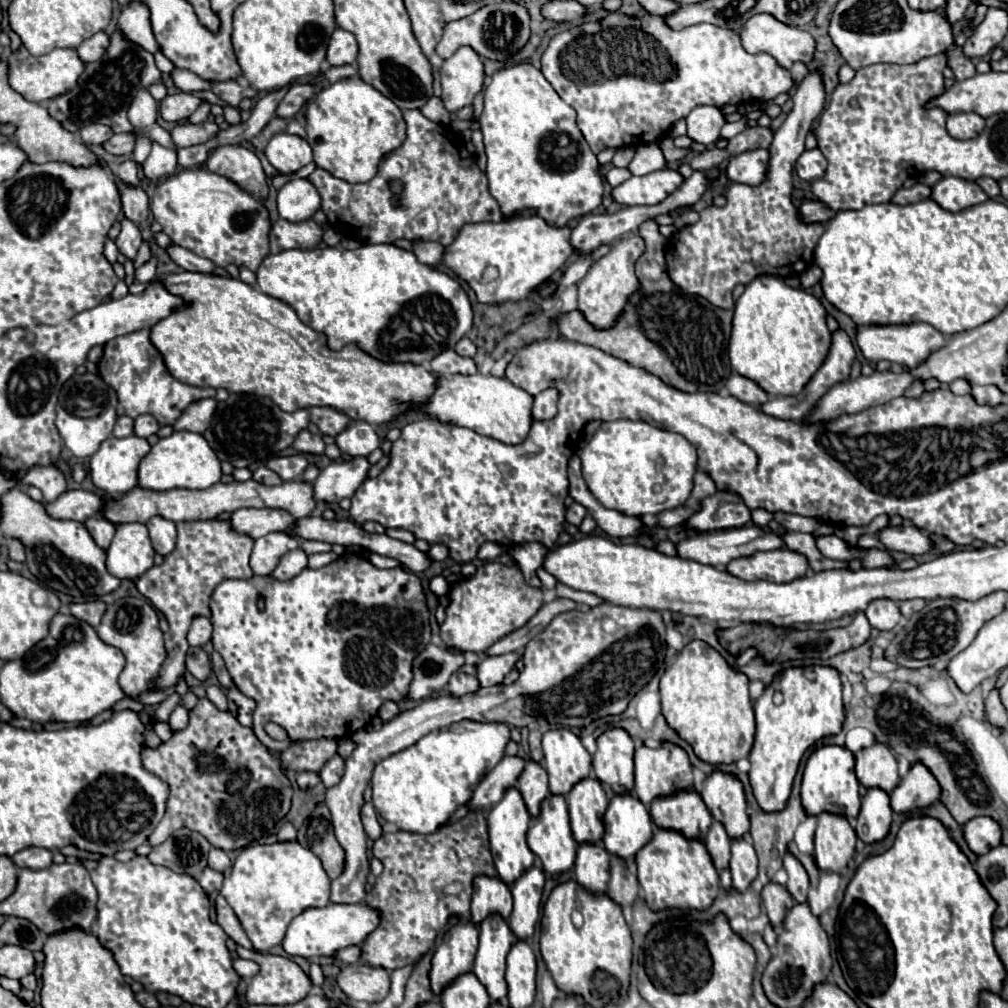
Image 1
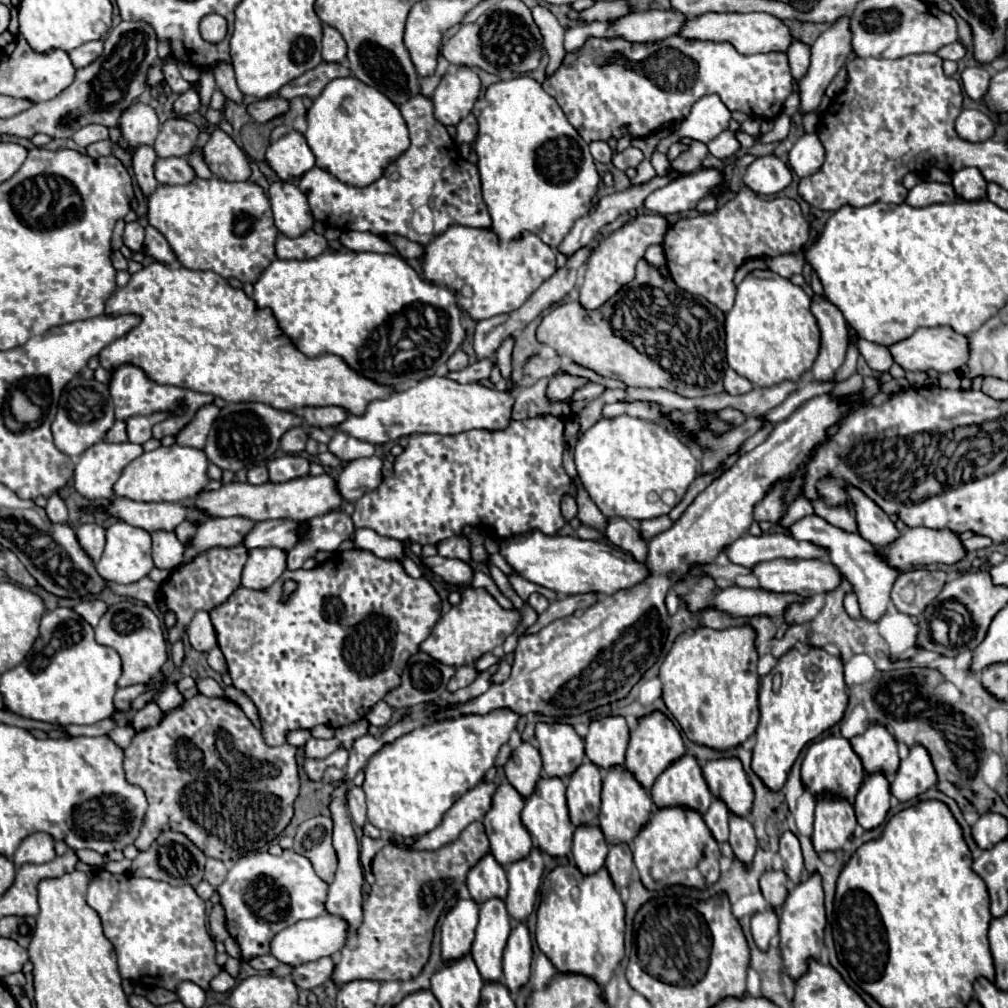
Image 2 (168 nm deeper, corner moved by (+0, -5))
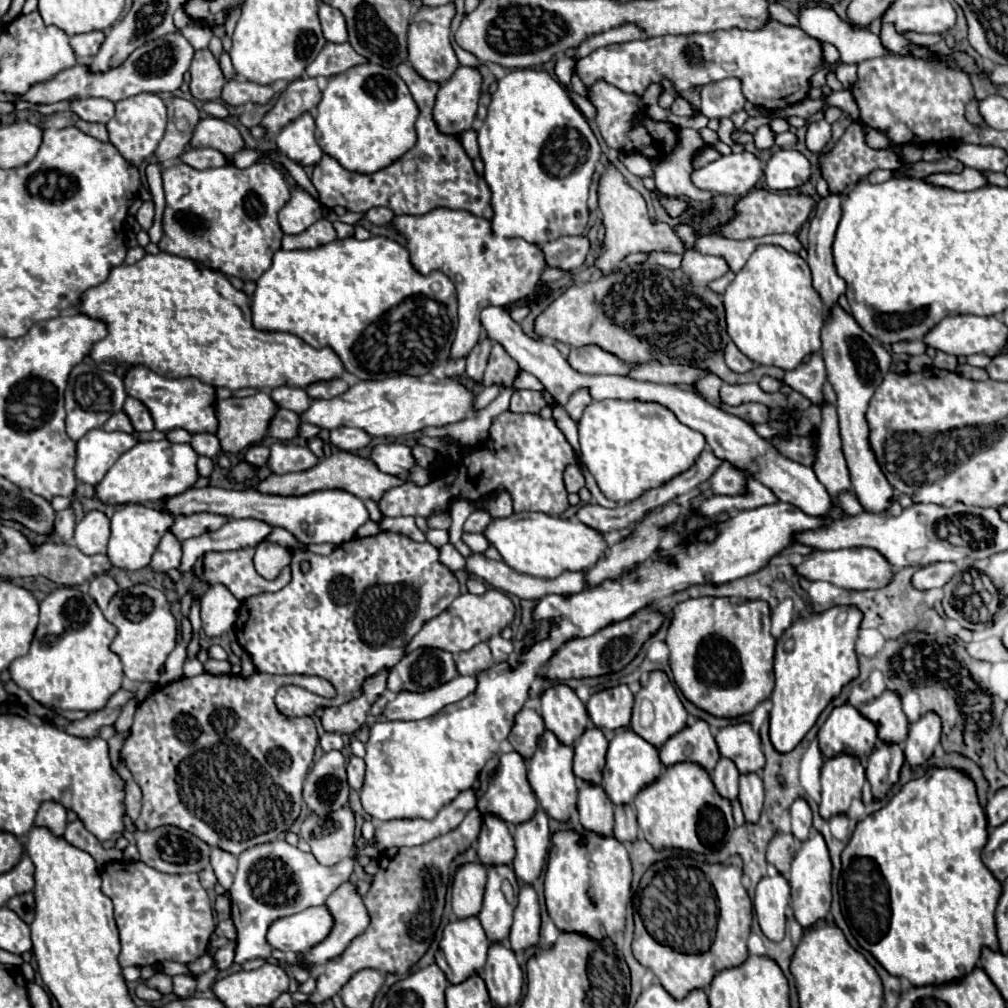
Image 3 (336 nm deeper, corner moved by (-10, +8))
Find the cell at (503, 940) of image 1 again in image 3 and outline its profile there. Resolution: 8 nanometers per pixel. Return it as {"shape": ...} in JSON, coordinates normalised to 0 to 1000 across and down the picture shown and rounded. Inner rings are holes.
{"shape":[[[493,857],[483,861],[483,879],[479,889],[479,901],[475,905],[475,915],[481,921],[481,927],[487,935],[501,935],[503,927],[507,923],[507,911],[509,911],[509,899],[501,893],[497,885],[497,875],[503,871],[511,885],[515,883],[513,869],[505,857]]]}

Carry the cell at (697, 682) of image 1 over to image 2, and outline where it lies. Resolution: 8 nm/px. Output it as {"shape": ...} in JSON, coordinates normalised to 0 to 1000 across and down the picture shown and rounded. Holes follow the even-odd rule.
{"shape":[[[695,622],[670,634],[656,660],[654,674],[658,678],[658,695],[684,735],[709,745],[723,745],[749,727],[753,715],[753,652],[747,634],[749,626],[745,622],[725,622],[719,626]]]}

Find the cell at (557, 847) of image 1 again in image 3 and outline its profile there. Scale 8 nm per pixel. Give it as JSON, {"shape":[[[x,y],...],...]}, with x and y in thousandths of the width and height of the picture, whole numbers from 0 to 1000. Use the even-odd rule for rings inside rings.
{"shape":[[[541,724],[537,728],[531,748],[527,750],[527,754],[523,752],[525,778],[535,794],[535,800],[543,804],[547,812],[557,815],[564,812],[564,802],[572,798],[572,778],[570,778],[570,768],[566,764],[566,752],[568,752],[568,742],[563,738],[557,738],[547,724]]]}

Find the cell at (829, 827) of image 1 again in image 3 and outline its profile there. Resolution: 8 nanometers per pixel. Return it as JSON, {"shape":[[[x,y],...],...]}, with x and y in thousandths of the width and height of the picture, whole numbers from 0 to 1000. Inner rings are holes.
{"shape":[[[828,748],[814,762],[814,798],[813,808],[820,813],[826,808],[842,804],[846,792],[854,792],[858,762],[850,750]]]}

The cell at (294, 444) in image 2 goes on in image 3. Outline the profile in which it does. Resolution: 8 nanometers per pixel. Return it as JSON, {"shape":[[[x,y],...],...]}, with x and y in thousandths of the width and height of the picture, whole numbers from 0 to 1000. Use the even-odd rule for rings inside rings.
{"shape":[[[277,405],[273,413],[267,419],[267,433],[275,437],[289,437],[295,435],[295,423],[297,423],[297,413],[289,407]]]}

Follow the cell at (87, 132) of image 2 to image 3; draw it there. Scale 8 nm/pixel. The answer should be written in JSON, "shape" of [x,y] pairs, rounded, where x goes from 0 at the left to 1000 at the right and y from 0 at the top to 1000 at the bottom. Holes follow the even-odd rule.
{"shape":[[[84,97],[84,99],[70,99],[63,101],[64,109],[74,111],[80,119],[86,121],[100,121],[106,123],[110,119],[110,113],[114,113],[114,103],[104,97]]]}

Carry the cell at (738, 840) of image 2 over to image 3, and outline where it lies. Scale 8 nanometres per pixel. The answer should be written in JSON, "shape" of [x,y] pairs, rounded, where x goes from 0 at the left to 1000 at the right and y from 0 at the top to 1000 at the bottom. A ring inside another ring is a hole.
{"shape":[[[751,766],[735,768],[733,772],[733,794],[739,806],[739,813],[749,815],[757,804],[757,776]]]}

